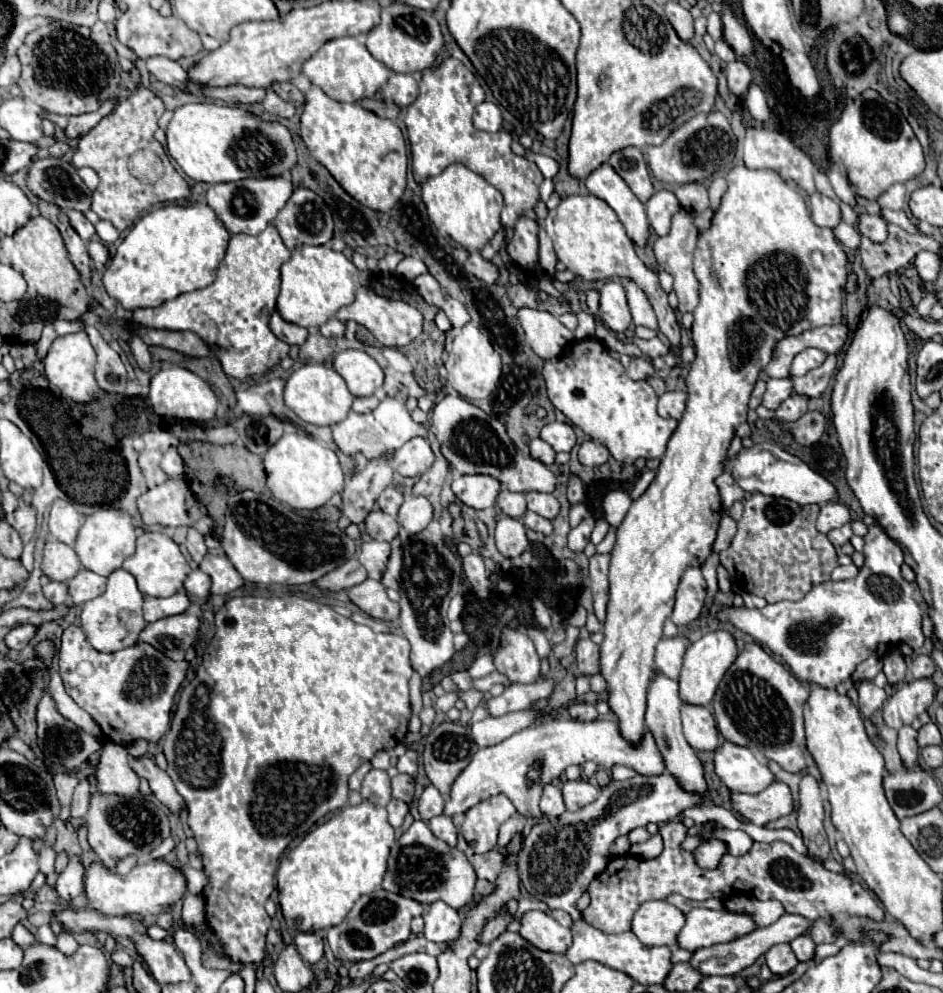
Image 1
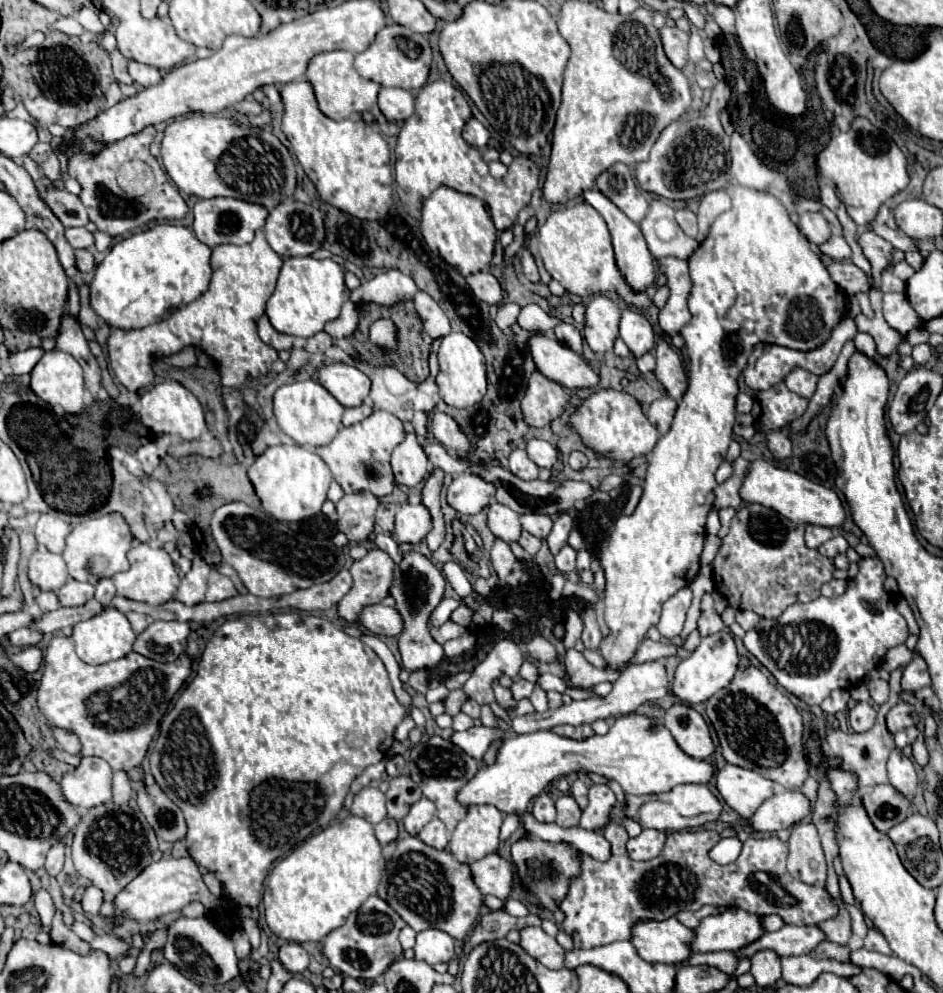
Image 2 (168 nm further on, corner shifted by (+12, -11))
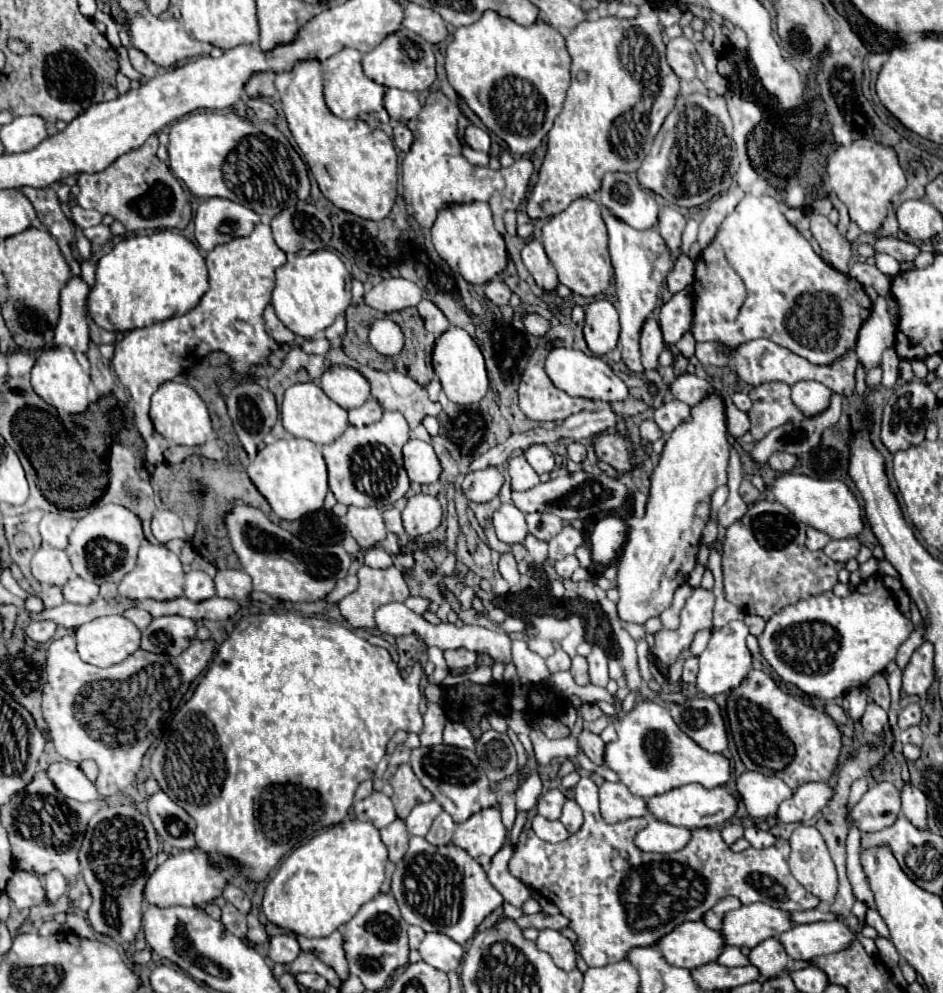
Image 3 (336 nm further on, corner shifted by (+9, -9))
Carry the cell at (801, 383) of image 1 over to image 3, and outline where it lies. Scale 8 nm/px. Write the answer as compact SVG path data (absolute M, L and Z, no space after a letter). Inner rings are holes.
M784 382L760 384L750 392L752 408L748 412L752 422L754 440L762 440L770 430L784 426L786 422L800 422L804 414L790 398L790 386Z

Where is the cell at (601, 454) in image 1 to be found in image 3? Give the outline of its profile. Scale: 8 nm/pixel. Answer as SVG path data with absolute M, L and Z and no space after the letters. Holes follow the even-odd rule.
M572 442L568 446L568 460L572 462L582 462L586 458L586 448L580 442Z

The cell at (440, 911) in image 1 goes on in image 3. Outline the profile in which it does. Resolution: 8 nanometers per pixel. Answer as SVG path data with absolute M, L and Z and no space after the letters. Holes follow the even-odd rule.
M428 932L418 950L424 962L442 972L458 970L464 956L464 948L440 932Z

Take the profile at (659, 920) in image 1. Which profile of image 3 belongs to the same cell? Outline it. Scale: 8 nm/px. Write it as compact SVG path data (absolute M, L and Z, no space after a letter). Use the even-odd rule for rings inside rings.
M684 922L656 942L664 960L672 966L694 970L700 964L714 962L724 948L720 932L710 930L704 922Z

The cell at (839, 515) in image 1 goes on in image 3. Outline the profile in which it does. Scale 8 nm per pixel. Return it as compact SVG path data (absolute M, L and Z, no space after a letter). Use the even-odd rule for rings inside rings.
M808 528L808 540L806 540L806 546L810 550L822 550L826 544L830 542L830 536L816 530L816 528Z

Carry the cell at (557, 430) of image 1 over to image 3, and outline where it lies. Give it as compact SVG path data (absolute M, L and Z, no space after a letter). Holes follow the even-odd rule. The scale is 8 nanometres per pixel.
M532 444L528 450L524 450L524 456L528 460L528 464L538 472L538 474L544 474L544 472L552 472L554 470L554 452L544 446L544 444Z

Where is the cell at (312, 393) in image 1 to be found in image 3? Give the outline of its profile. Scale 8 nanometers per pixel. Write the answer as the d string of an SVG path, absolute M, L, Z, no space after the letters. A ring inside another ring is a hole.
M304 382L304 384L294 384L284 392L282 400L282 424L284 428L294 434L296 438L306 438L318 446L330 444L336 440L346 428L348 428L348 414L344 408L340 408L336 402L332 402L320 386L314 382Z

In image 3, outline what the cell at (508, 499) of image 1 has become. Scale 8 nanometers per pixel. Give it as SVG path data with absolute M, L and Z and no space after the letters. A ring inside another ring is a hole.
M502 504L496 512L494 512L494 528L496 534L502 542L506 544L516 544L516 542L524 542L528 528L524 522L524 514L514 506L514 504Z

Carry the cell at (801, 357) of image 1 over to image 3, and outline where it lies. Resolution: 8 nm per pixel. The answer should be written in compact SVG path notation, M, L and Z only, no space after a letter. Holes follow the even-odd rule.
M802 380L792 386L792 400L804 412L804 416L816 416L816 412L828 408L830 394L830 388L814 380Z

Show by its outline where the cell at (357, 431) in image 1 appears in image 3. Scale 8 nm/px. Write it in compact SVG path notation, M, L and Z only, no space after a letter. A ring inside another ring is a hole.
M384 412L374 426L348 426L346 432L328 446L322 454L328 466L328 484L336 500L352 506L392 506L408 490L408 476L402 466L402 446L410 438L408 422L400 412Z

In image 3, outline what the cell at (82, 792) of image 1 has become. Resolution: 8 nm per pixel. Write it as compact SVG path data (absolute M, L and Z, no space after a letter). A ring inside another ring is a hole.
M58 870L48 872L44 876L44 884L46 884L46 894L50 900L58 900L66 892L66 878Z

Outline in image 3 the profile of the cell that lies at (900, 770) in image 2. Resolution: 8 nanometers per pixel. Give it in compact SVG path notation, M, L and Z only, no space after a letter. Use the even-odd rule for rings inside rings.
M904 782L902 786L902 812L916 828L926 828L926 796L912 782Z

